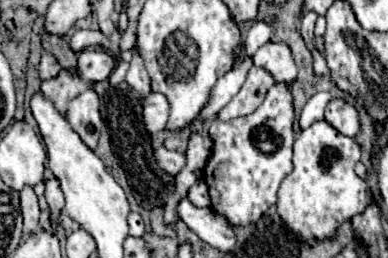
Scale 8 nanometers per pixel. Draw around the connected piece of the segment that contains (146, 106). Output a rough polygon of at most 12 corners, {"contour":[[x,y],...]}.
{"contour":[[152,92],[144,102],[146,130],[156,134],[166,128],[170,102]]}

